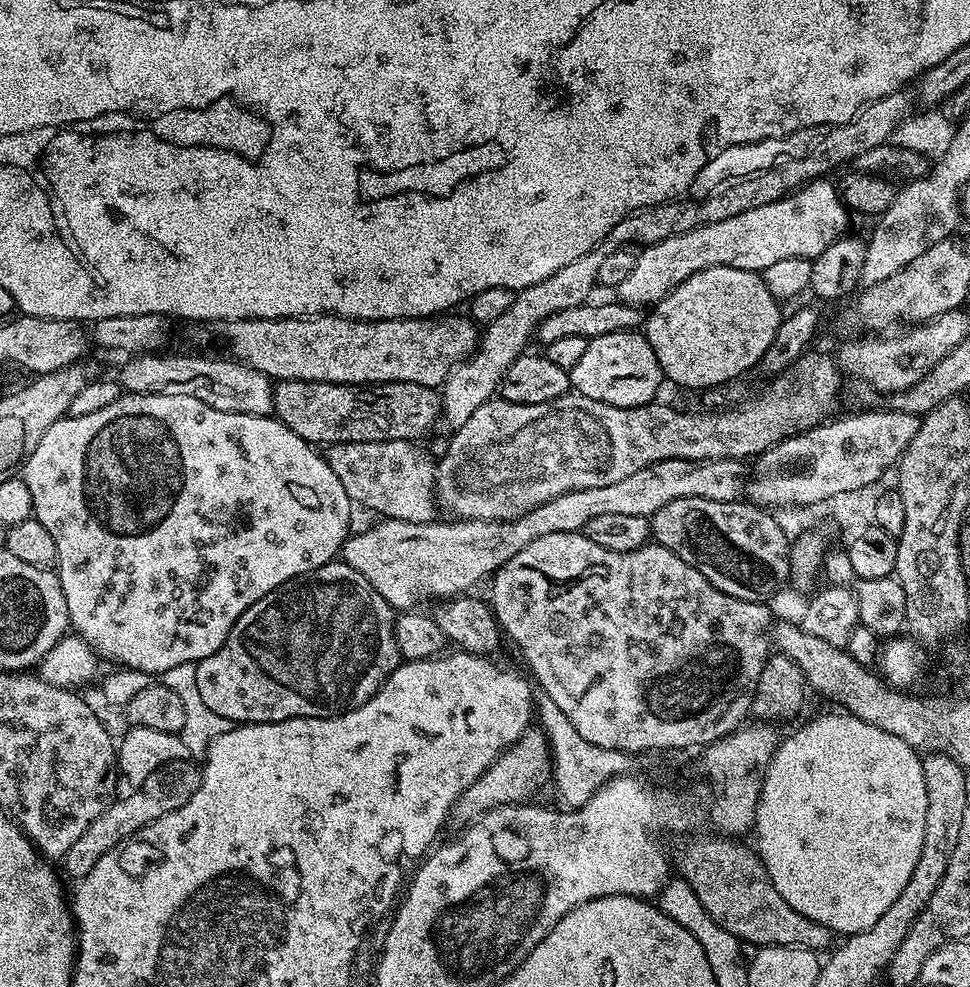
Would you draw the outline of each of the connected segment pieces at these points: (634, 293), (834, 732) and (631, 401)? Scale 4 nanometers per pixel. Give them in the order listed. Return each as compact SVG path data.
M828 178L812 180L798 191L791 192L786 198L770 202L770 206L758 206L758 210L746 210L746 214L725 218L722 222L710 222L706 226L686 230L686 234L678 234L674 238L666 238L657 244L647 245L641 251L634 271L620 283L619 299L625 304L632 304L635 308L647 309L649 306L655 306L662 298L666 298L679 284L686 282L686 278L702 270L710 270L714 266L730 266L763 273L766 266L771 266L781 258L806 258L813 261L818 254L822 254L822 250L826 250L826 246L830 246L849 231L848 216L850 217L850 210L844 204L837 185Z
M832 710L825 716L816 716L809 724L804 724L793 736L785 735L781 739L780 747L772 755L772 760L764 772L764 783L760 786L760 800L756 803L756 823L754 837L756 836L755 851L760 861L766 866L770 874L770 882L806 918L826 926L841 937L847 938L858 934L862 930L870 930L886 910L902 894L906 882L910 882L910 874L914 874L914 865L918 862L918 854L922 854L922 833L926 830L926 782L922 778L924 761L921 753L915 748L906 746L902 738L894 734L886 734L886 730L878 730L878 726L870 726L870 722L862 722L862 718L845 714L840 710Z
M643 331L602 334L588 342L578 366L570 369L570 384L579 395L594 398L619 408L637 408L653 403L660 383L665 383L664 371Z

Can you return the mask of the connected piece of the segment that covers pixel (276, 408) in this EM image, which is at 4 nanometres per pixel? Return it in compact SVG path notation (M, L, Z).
M281 380L272 389L272 410L298 438L313 446L331 446L346 442L370 442L371 440L419 441L436 420L442 416L442 396L435 388L418 386L414 382L386 382L385 384L335 384L334 382L306 382L305 380Z

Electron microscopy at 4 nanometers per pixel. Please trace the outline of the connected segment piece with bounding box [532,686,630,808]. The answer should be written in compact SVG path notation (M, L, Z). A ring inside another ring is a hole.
M539 686L535 687L532 692L532 699L539 727L545 731L550 745L552 782L555 782L561 798L567 803L565 804L567 807L580 808L591 800L598 789L608 780L621 775L627 769L625 767L630 760L629 755L625 752L614 751L612 748L594 746L592 742L587 742L586 738L583 738L582 734L571 725L570 718L567 718L566 714L555 705L554 698L550 697L546 690L542 690Z

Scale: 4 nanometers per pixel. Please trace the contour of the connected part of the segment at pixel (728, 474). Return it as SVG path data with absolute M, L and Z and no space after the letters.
M663 460L654 462L636 473L622 478L622 482L610 482L610 486L594 486L579 488L566 494L558 494L558 498L550 498L542 506L527 512L516 520L461 520L449 519L449 524L441 522L406 522L405 520L381 519L380 524L368 528L365 532L349 535L342 549L343 563L349 564L386 602L393 610L412 610L419 600L427 596L444 596L440 598L455 598L467 593L480 579L491 577L518 550L530 546L534 538L542 538L542 534L562 534L563 532L578 532L584 529L590 518L598 518L598 514L642 514L651 518L666 502L674 502L674 498L710 498L714 502L731 504L736 496L746 488L746 464L743 460Z

